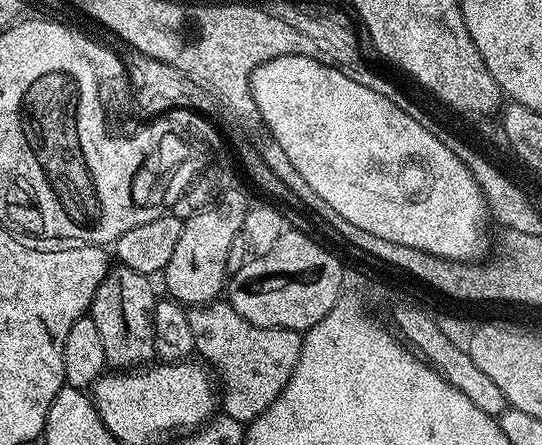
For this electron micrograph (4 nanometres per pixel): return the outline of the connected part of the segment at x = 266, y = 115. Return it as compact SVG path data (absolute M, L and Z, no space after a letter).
M280 56L263 62L251 74L249 86L265 127L273 133L273 140L283 146L283 154L291 158L291 166L299 170L307 186L311 186L335 214L343 214L347 222L378 238L450 261L481 262L490 255L489 204L471 170L431 134L428 126L399 110L396 100L367 90L367 86L347 78L340 67L332 68L306 56Z

